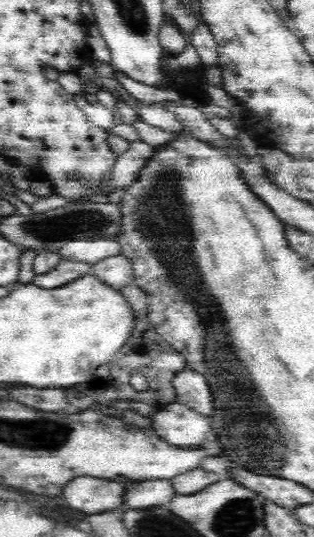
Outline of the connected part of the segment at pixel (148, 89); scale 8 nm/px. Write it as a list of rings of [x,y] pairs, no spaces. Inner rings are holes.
[[[116,71],[115,78],[119,80],[119,83],[123,86],[123,88],[127,89],[128,93],[131,93],[131,96],[135,100],[139,103],[145,103],[145,105],[149,105],[149,103],[163,103],[164,101],[193,108],[206,105],[199,104],[199,102],[194,99],[187,99],[187,97],[183,97],[181,93],[171,91],[168,87],[161,89],[152,85],[147,85],[135,79],[131,79],[131,77],[125,75],[121,71]]]

